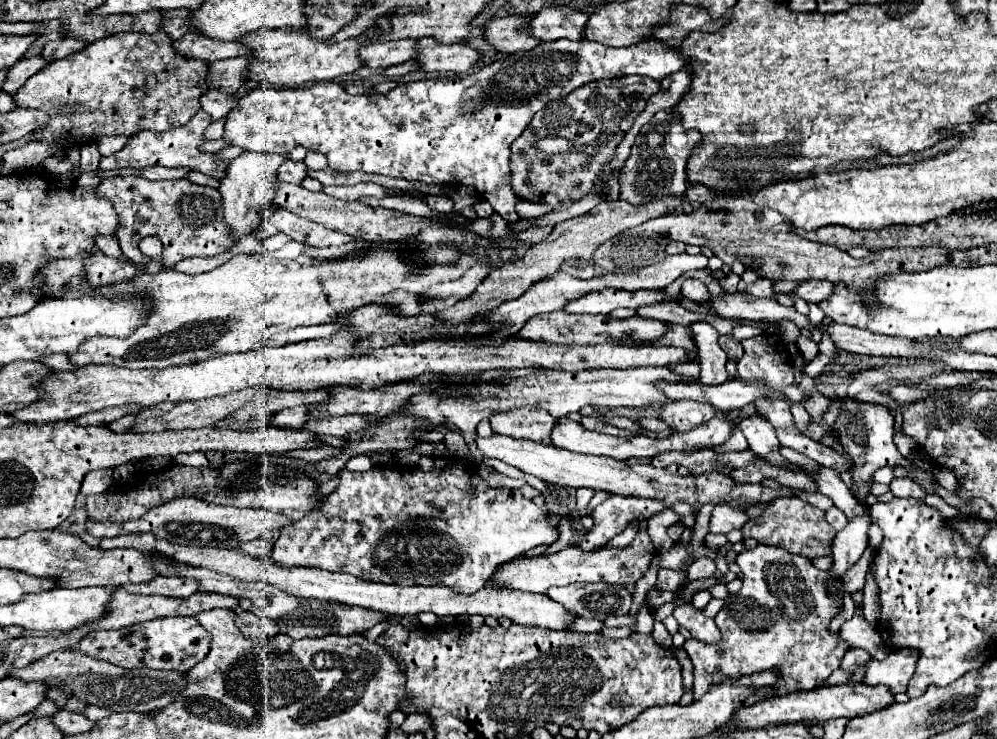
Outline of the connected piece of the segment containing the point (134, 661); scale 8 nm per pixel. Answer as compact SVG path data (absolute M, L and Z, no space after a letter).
M176 616L176 618L154 618L150 622L132 624L120 630L98 630L86 634L78 648L82 654L108 660L120 668L152 668L152 670L178 670L186 674L192 670L210 650L210 634L196 622L192 616Z

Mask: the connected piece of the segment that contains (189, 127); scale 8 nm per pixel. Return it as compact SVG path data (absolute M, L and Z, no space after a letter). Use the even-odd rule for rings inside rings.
M200 110L188 124L180 128L170 128L166 132L152 132L152 130L142 130L134 134L126 148L120 152L106 156L100 160L100 170L120 170L120 168L148 168L148 166L168 166L168 168L192 168L198 172L204 172L208 176L214 176L216 180L222 180L228 170L228 162L220 160L218 154L214 152L204 152L200 146L206 142L204 132L212 124L212 118Z

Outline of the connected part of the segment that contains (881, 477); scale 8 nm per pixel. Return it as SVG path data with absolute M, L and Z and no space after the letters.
M885 466L877 470L873 475L873 482L890 484L894 478L893 472L895 468L895 466Z

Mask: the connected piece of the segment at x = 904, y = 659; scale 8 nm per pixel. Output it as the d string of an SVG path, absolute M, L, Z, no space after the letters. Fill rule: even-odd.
M896 650L890 652L886 660L868 660L862 682L864 684L884 684L892 694L900 694L906 690L910 676L914 674L914 664L918 660L918 652L914 650Z

